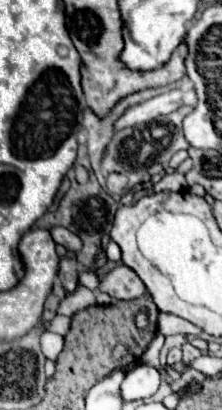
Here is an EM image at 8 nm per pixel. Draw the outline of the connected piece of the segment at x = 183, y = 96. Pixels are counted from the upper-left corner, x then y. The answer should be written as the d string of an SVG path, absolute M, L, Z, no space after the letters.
M174 88L170 92L164 92L152 100L146 100L144 104L138 104L134 108L130 108L118 122L116 128L128 128L128 126L136 126L142 122L152 122L160 116L166 116L174 110L178 110L180 106L196 106L198 98L196 98L196 90L180 90Z

